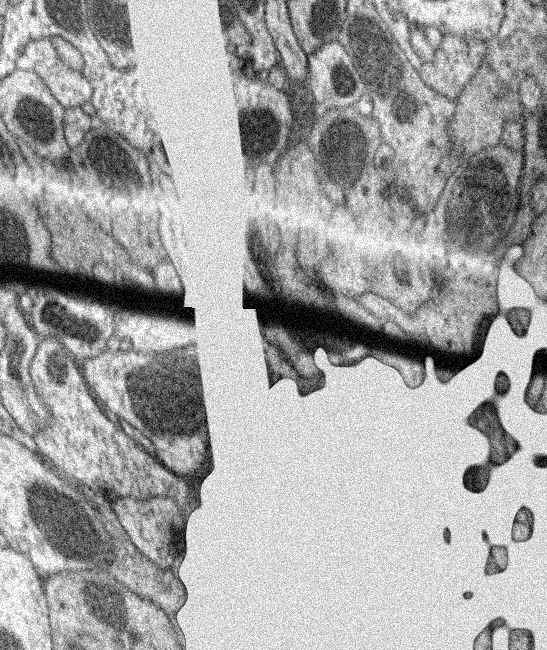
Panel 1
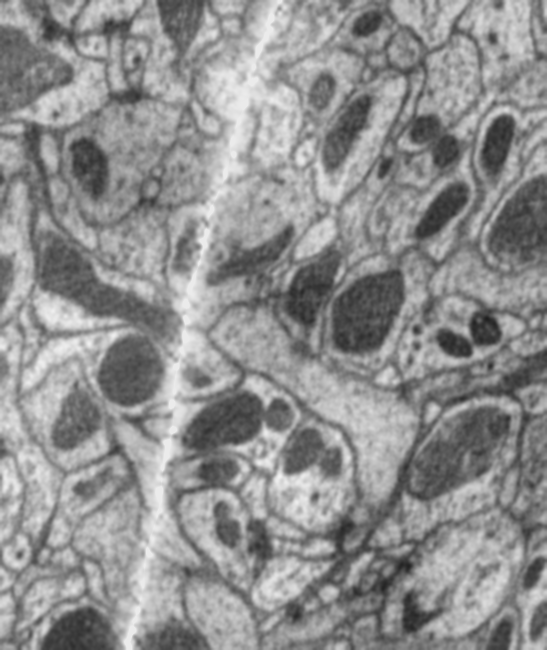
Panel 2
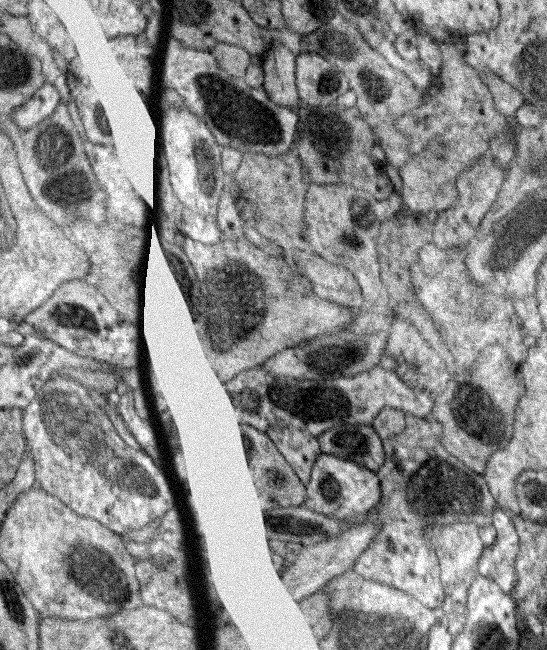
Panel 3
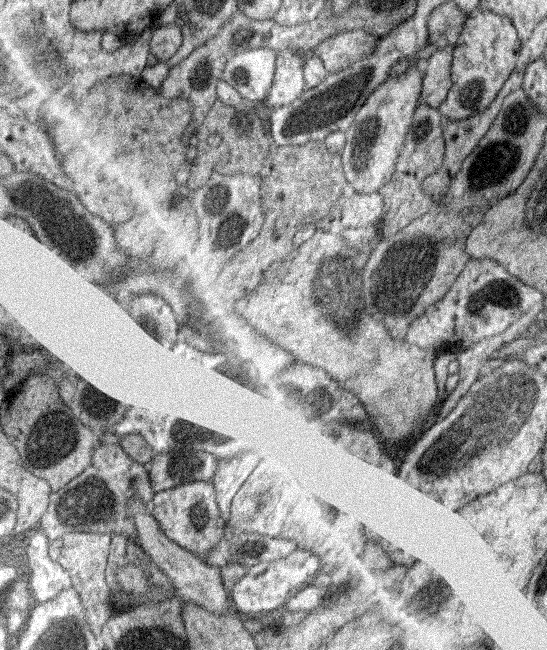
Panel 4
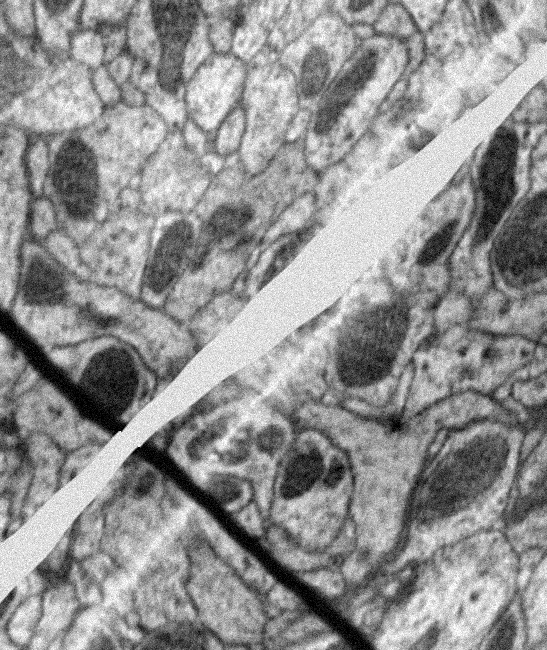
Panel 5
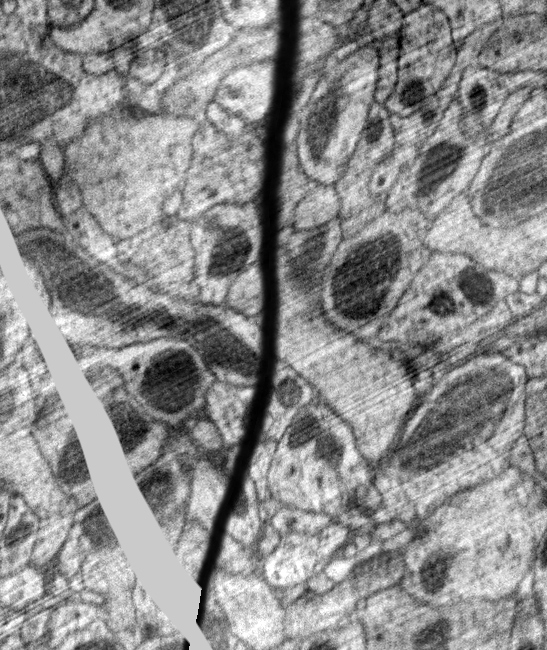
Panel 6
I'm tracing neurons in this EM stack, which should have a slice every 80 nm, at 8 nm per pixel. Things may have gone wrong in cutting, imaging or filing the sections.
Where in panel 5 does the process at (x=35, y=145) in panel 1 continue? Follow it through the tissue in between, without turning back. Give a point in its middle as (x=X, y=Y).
(x=450, y=45)

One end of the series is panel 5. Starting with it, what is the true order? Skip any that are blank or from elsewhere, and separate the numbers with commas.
5, 2, 6, 4, 3, 1

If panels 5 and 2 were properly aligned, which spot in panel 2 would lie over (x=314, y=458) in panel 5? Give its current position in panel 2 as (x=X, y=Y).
(x=313, y=431)

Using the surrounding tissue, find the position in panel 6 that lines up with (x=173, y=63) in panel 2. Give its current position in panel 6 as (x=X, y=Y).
(x=184, y=78)

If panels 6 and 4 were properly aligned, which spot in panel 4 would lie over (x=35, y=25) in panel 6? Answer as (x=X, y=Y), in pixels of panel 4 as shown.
(x=54, y=4)

